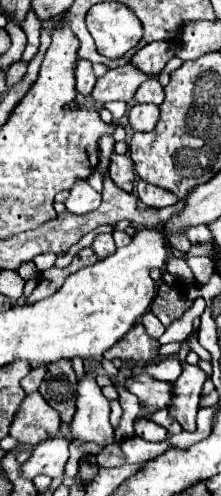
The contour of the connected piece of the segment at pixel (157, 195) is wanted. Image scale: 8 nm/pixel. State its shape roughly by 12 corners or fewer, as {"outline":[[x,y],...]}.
{"outline":[[144,180],[136,184],[138,198],[150,208],[166,208],[178,198]]}

